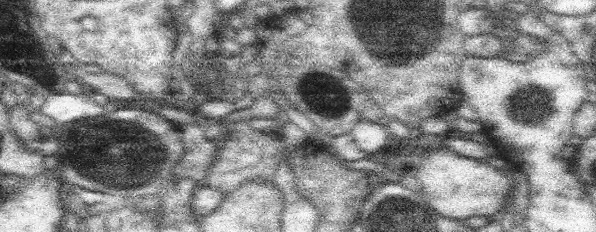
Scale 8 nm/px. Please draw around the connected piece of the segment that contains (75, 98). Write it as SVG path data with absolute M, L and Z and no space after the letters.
M66 90L62 93L50 95L41 106L40 110L46 116L50 116L55 125L60 127L76 122L78 119L91 119L99 117L104 110L104 102L94 98L92 94L82 92L71 94Z

